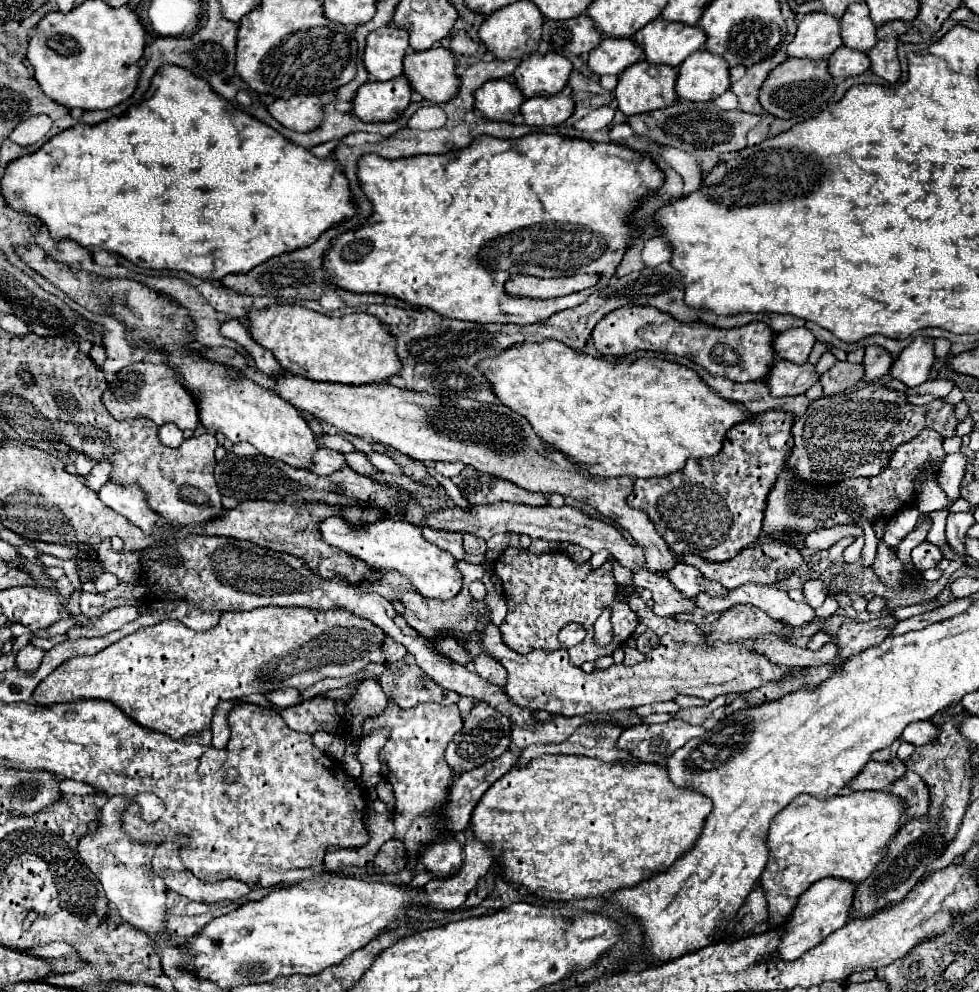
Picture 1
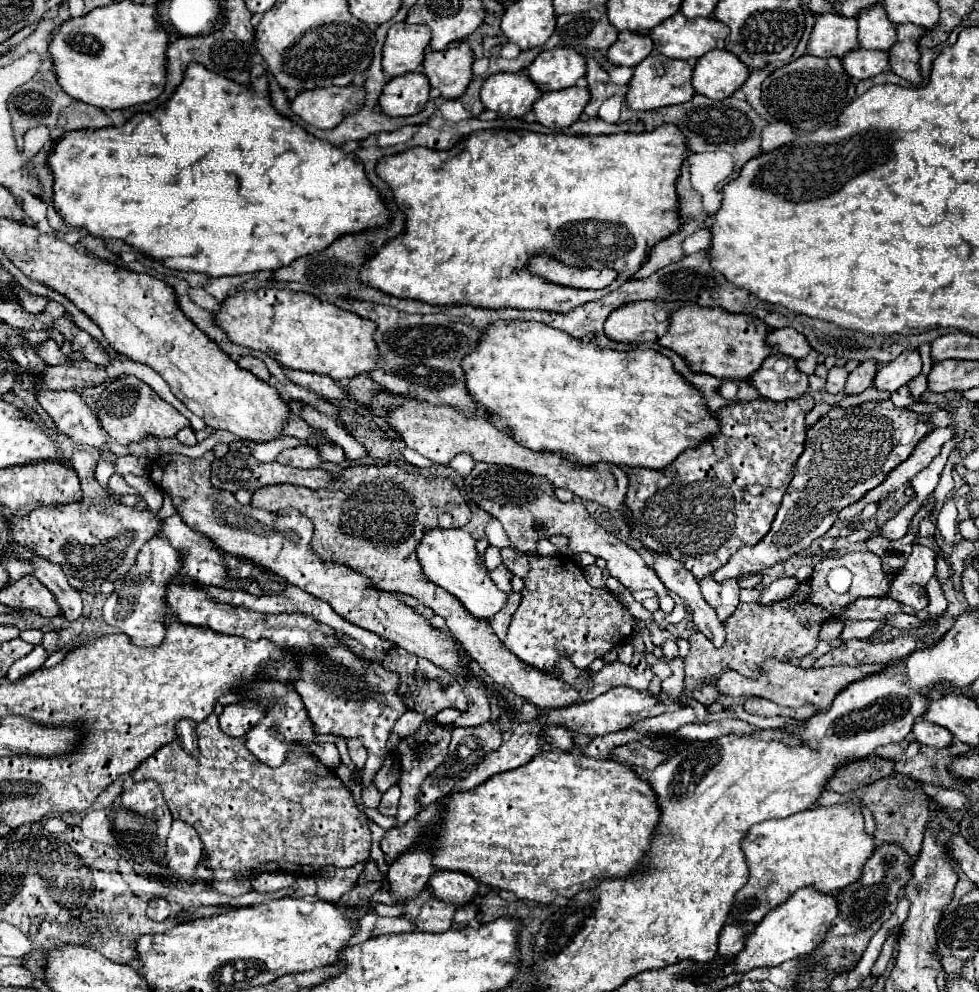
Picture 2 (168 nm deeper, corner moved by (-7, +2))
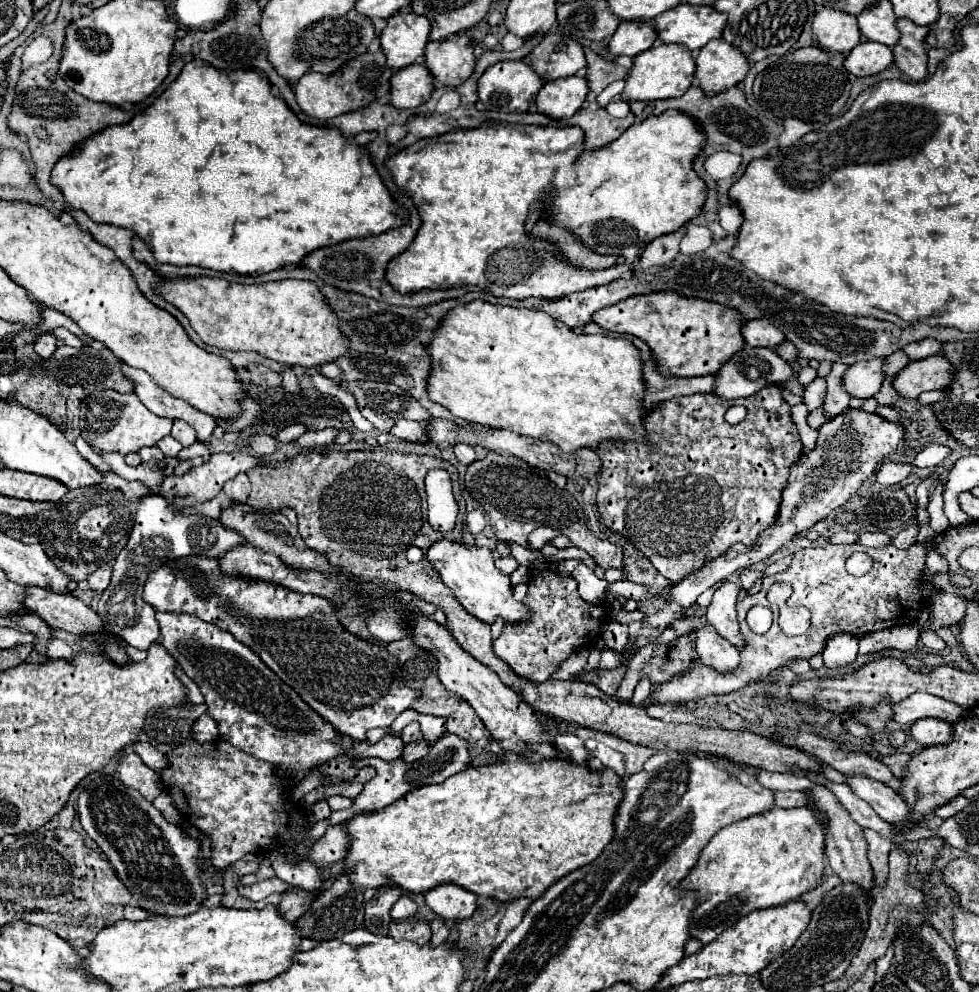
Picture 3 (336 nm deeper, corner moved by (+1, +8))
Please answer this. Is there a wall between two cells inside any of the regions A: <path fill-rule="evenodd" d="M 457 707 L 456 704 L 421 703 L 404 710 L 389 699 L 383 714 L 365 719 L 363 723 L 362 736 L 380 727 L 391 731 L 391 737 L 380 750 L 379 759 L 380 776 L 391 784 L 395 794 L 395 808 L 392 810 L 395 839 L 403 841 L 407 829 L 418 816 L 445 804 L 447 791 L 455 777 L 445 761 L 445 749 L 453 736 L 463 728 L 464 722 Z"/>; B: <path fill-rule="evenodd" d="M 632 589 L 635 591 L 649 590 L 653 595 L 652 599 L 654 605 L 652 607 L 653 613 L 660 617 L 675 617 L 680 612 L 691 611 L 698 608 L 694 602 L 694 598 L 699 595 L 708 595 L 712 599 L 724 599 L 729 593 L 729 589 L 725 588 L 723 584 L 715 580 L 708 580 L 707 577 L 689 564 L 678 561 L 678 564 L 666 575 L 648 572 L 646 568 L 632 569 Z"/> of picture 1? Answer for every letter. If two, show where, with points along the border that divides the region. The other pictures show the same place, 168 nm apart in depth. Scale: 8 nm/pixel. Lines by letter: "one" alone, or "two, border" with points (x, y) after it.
A: one
B: two, border (666, 575), (681, 592), (693, 598)

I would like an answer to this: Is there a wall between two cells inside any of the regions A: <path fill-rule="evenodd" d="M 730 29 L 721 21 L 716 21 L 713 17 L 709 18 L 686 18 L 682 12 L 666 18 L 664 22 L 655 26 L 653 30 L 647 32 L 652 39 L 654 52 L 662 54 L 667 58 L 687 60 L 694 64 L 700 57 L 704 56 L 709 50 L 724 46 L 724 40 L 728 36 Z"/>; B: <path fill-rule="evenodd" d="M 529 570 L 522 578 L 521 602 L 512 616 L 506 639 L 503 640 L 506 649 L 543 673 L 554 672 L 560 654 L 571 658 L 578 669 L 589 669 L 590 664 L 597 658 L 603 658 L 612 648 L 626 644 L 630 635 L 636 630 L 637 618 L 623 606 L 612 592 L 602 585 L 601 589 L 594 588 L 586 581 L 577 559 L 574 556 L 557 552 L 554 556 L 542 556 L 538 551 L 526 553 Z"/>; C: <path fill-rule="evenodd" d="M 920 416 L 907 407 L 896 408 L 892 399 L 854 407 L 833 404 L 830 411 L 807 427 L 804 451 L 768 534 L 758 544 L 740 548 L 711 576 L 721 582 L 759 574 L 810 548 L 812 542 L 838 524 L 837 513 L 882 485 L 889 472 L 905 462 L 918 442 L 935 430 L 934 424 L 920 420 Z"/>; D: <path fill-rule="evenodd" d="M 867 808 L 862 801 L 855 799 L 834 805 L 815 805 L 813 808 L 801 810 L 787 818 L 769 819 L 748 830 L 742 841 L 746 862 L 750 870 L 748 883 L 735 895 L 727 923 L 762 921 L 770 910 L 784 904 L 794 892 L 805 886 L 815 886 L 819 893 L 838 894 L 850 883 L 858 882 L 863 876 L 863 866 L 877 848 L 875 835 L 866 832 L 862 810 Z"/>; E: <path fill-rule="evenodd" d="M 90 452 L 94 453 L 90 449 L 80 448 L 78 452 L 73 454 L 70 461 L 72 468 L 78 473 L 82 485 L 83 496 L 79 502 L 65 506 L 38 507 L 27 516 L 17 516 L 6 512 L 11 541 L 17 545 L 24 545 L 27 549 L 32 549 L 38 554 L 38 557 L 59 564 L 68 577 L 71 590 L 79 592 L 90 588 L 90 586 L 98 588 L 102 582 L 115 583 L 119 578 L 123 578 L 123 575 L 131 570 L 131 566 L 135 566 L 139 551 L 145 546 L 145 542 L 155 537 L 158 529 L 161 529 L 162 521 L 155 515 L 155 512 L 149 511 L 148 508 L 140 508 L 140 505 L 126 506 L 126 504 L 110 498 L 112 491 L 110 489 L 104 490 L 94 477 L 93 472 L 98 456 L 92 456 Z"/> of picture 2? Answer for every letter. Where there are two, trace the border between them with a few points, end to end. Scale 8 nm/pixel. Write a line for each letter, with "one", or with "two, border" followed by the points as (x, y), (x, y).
A: one
B: one
C: one
D: one
E: one

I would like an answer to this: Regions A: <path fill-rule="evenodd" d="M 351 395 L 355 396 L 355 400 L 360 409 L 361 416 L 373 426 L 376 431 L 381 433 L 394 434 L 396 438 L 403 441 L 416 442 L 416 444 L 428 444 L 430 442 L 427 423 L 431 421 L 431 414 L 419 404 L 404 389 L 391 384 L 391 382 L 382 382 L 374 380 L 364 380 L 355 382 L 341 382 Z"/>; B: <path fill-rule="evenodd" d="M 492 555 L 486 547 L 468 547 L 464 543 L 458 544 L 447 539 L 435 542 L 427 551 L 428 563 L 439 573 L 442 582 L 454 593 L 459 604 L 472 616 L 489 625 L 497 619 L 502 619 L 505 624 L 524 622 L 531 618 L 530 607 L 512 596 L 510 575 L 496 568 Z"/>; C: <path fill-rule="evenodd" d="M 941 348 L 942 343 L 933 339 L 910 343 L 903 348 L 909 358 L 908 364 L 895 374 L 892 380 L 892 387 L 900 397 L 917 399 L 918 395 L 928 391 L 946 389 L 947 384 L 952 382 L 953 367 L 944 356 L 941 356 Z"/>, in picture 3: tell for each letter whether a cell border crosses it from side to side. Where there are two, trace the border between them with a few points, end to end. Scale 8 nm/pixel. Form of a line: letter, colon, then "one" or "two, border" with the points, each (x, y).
A: two, border (426, 423), (400, 418), (391, 427), (391, 431)
B: one
C: two, border (940, 353), (924, 357), (909, 361)

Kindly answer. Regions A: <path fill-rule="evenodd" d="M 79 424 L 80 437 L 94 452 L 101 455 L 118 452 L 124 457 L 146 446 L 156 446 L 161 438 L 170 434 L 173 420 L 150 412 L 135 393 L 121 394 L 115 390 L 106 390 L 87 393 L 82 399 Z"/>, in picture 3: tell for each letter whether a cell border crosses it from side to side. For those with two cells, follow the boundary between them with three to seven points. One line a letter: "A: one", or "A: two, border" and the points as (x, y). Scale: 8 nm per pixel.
A: one

